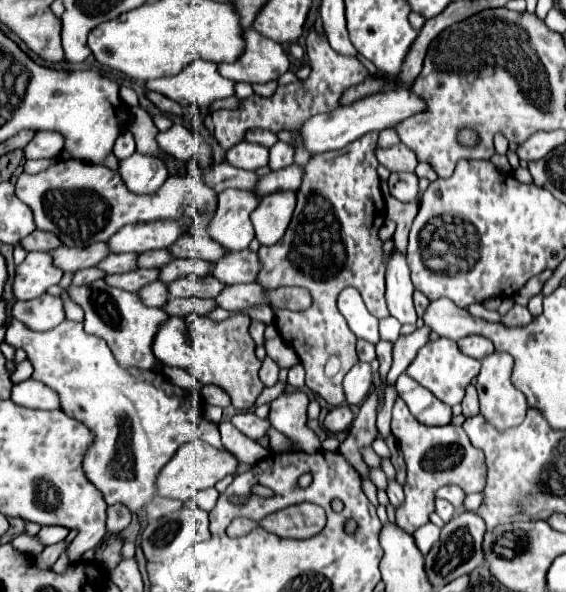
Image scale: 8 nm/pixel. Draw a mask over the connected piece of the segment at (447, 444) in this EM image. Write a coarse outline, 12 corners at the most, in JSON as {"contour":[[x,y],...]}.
{"contour":[[397,398],[391,432],[407,464],[397,526],[430,521],[435,492],[485,486],[461,426],[425,426]]}

